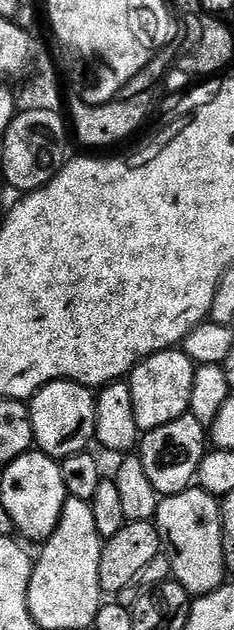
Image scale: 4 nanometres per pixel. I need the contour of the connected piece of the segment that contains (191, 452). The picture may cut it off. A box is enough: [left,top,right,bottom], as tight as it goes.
[139,414,206,498]

